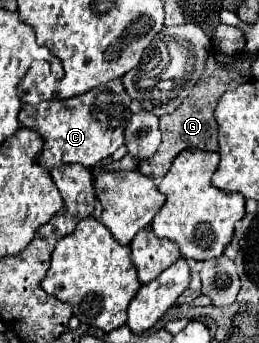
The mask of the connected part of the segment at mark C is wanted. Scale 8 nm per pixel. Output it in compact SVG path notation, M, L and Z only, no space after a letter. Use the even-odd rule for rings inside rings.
M113 79L111 83L103 83L87 93L71 97L71 99L41 101L37 105L25 103L19 111L19 123L21 123L21 127L27 127L27 129L37 131L41 135L41 139L43 139L43 151L39 157L41 167L55 169L55 167L61 167L67 163L81 163L85 167L95 167L99 161L105 161L115 149L119 149L123 145L123 131L125 131L129 117L131 117L129 103L131 103L131 97L127 95L123 81Z

